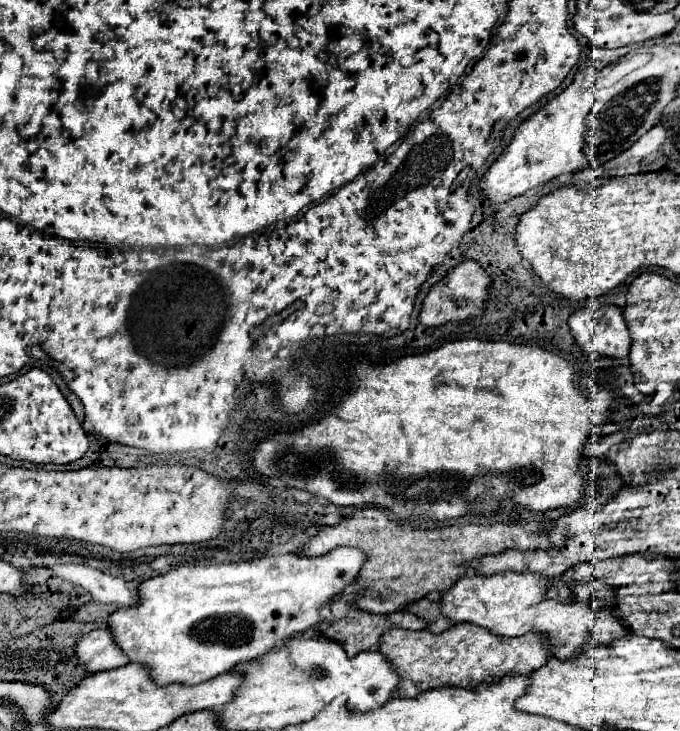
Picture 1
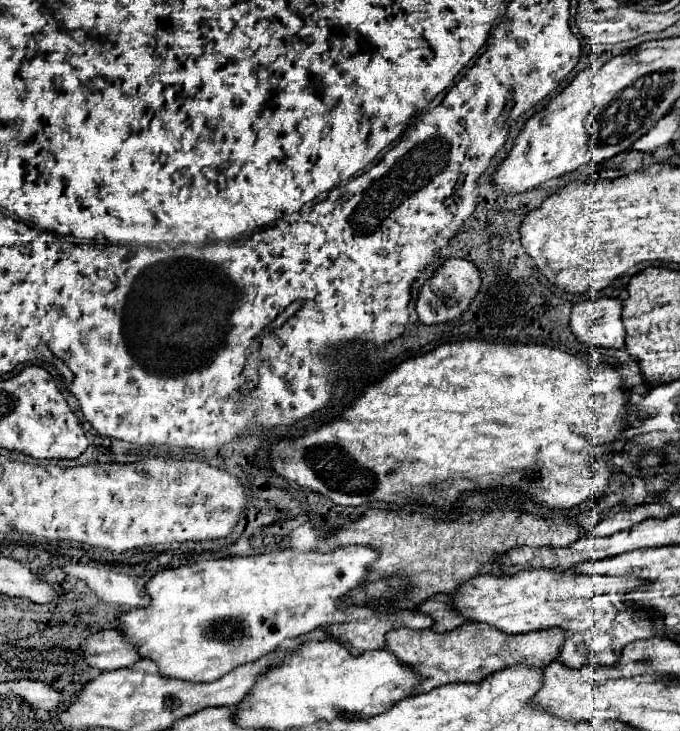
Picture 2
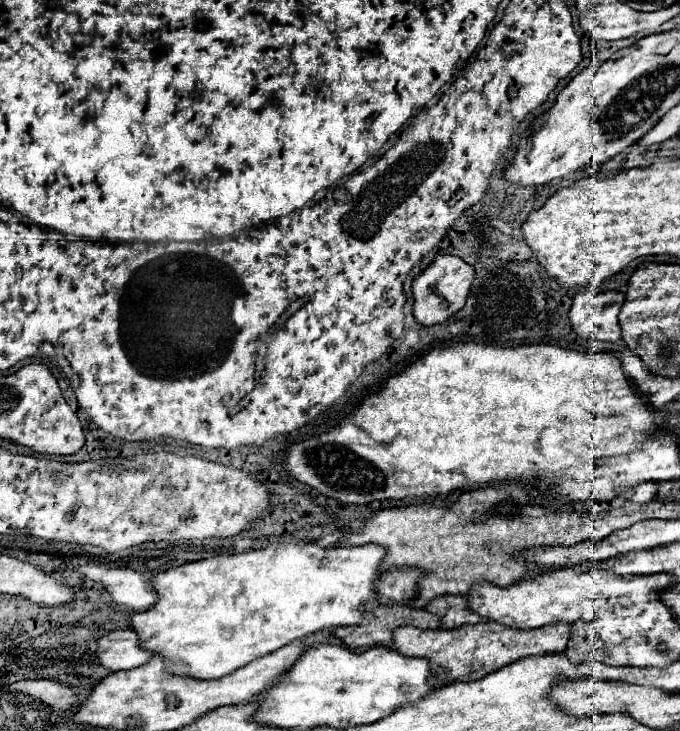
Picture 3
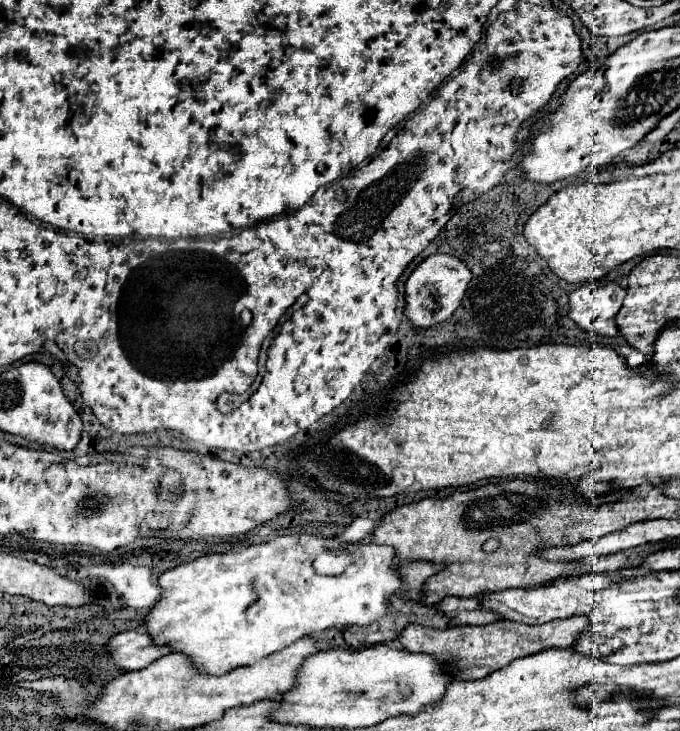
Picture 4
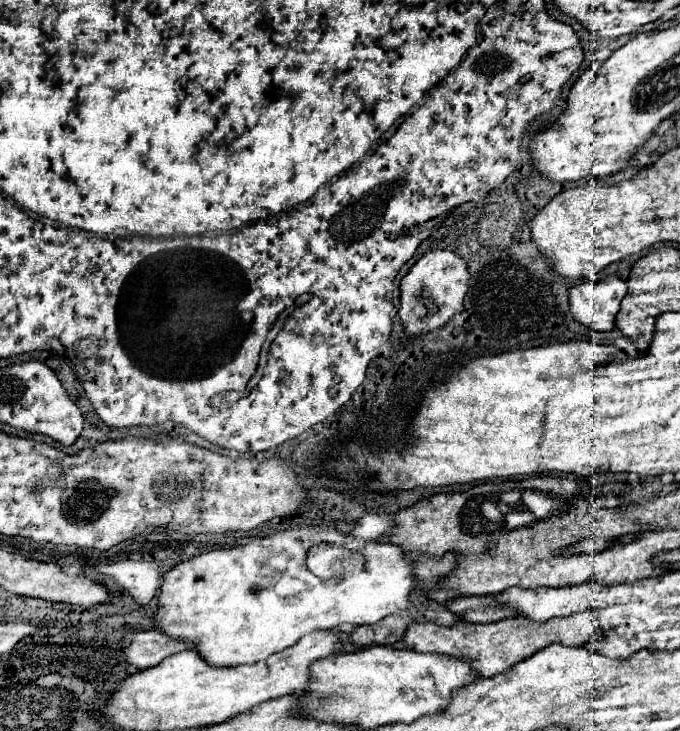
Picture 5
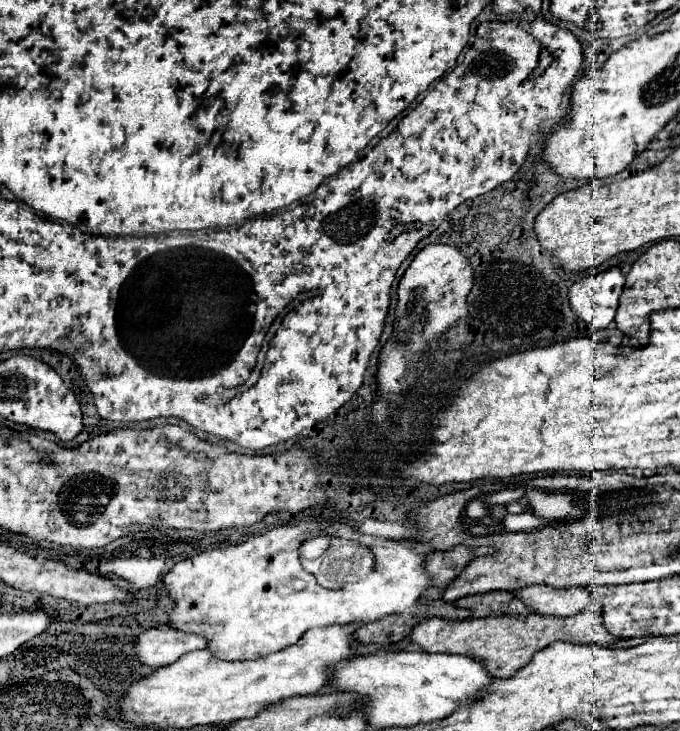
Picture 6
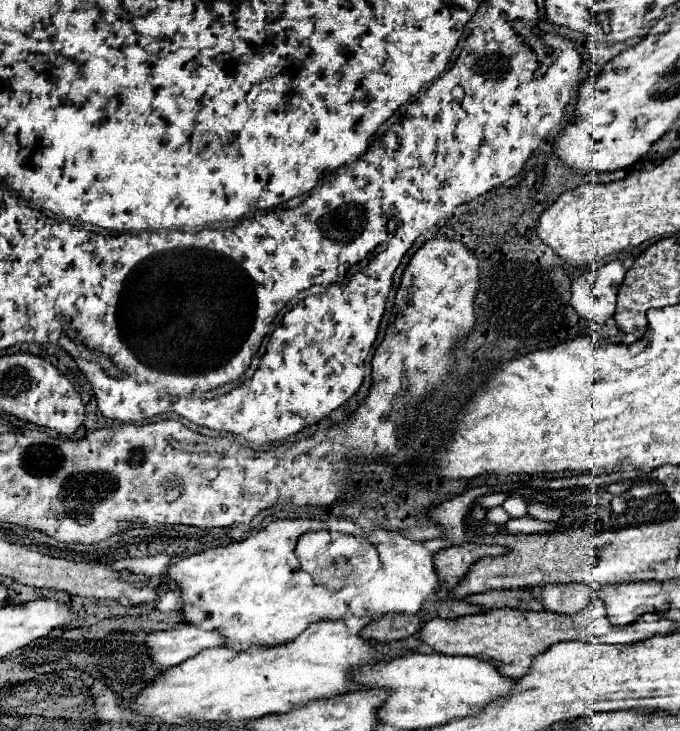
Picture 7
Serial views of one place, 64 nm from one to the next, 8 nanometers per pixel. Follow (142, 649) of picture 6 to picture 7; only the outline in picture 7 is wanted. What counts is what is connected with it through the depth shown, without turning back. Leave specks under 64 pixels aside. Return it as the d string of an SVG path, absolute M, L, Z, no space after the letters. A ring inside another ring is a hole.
M180 624L170 630L150 632L146 636L148 656L154 664L162 668L176 666L182 660L196 656L200 650L210 646L220 646L220 644L222 644L220 632L204 632L188 624Z

